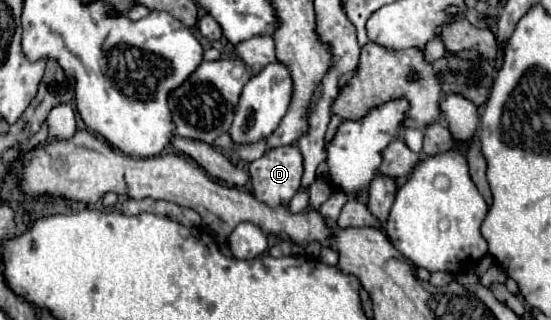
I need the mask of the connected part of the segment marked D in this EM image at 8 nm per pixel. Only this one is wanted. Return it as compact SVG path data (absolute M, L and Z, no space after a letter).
M295 145L275 147L261 159L249 163L253 193L269 207L289 205L291 197L301 187L303 157Z

